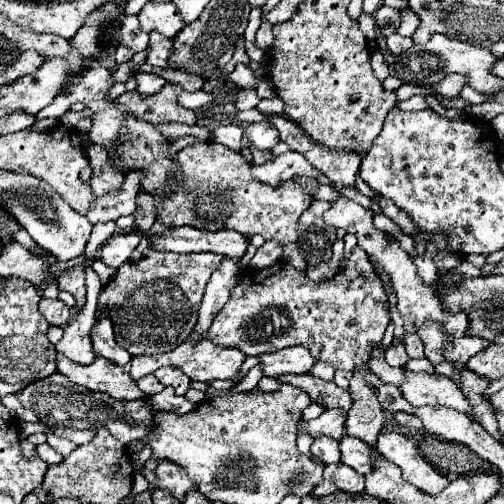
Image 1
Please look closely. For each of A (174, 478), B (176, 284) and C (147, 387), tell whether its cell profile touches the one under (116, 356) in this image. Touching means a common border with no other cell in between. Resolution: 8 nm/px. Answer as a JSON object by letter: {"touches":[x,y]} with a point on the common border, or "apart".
{"A":"apart","B":{"touches":[114,335]},"C":"apart"}

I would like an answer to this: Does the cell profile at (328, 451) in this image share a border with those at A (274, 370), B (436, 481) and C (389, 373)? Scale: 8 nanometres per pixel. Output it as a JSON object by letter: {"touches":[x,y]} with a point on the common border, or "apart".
{"A":"apart","B":"apart","C":"apart"}

